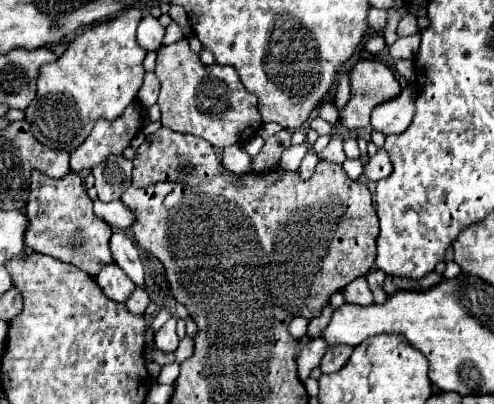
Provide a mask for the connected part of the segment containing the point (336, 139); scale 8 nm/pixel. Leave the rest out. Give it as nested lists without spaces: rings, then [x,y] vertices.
[[[333,132],[331,134],[331,142],[327,144],[327,148],[323,150],[323,160],[327,162],[335,162],[335,164],[343,164],[345,162],[345,152],[343,152],[343,136],[341,132]]]

